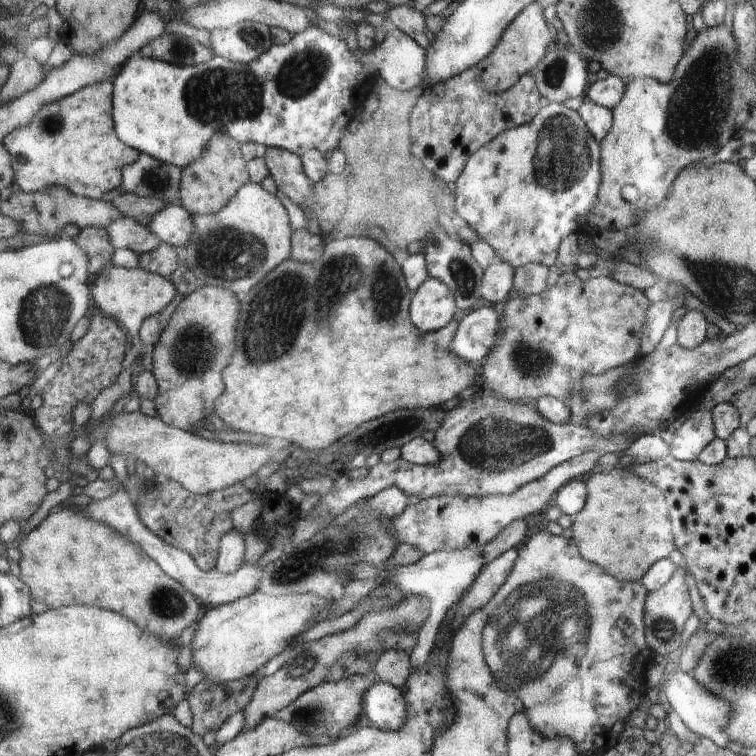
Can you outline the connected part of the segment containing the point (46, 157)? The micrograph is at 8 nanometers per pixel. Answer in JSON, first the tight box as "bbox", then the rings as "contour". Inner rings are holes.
{"bbox":[4,81,140,199],"contour":[[[104,81],[91,84],[69,97],[47,105],[33,117],[28,127],[11,133],[4,144],[14,157],[18,184],[27,193],[40,191],[44,187],[66,187],[71,193],[91,199],[102,199],[106,192],[118,189],[123,181],[123,168],[134,164],[140,153],[135,148],[130,148],[130,145],[120,142],[120,138],[114,134],[112,106],[113,83]]]}

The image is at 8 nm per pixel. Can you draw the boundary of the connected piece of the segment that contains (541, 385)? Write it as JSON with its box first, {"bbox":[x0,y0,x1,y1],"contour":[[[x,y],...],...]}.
{"bbox":[484,269,649,403],"contour":[[[575,269],[562,272],[554,286],[547,287],[537,295],[522,297],[518,294],[512,294],[503,305],[498,307],[501,316],[501,325],[500,330],[497,332],[497,340],[484,360],[484,380],[486,380],[486,384],[496,392],[496,396],[500,394],[500,397],[509,401],[526,401],[533,403],[534,400],[541,396],[553,396],[561,401],[566,401],[566,398],[578,391],[577,384],[581,383],[581,380],[584,379],[586,375],[597,375],[617,366],[628,365],[640,357],[642,328],[645,324],[649,303],[649,299],[645,293],[633,286],[622,284],[608,275],[605,277],[590,277],[588,280],[582,281],[576,275]]]}

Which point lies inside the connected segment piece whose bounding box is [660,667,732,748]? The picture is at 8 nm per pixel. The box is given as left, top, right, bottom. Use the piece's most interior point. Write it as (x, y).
(702, 712)

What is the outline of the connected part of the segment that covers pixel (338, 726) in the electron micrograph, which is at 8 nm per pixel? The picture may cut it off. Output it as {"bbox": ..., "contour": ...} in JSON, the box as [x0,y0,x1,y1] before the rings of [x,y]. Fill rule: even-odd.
{"bbox":[277,670,377,739],"contour":[[[370,670],[361,675],[352,675],[337,681],[328,680],[320,683],[317,687],[306,691],[292,704],[278,712],[277,718],[293,725],[298,732],[305,735],[328,735],[330,738],[338,739],[338,734],[355,724],[362,712],[363,700],[369,688],[376,683],[377,674]]]}

